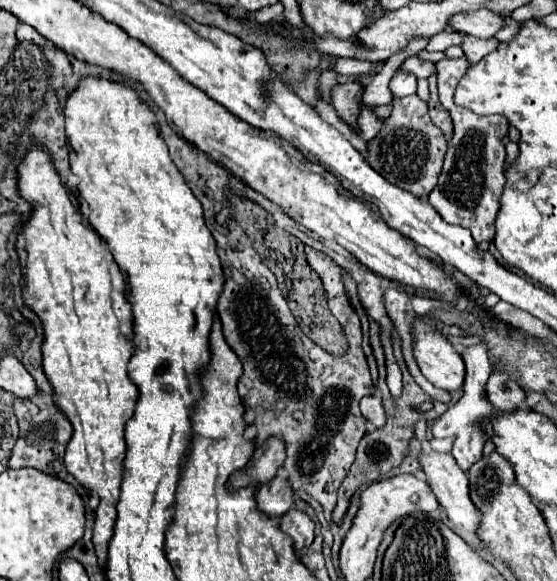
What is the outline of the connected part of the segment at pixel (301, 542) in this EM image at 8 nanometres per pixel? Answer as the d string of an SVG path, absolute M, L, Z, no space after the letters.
M291 508L281 516L281 530L295 540L295 550L307 550L315 538L315 522L301 510Z

